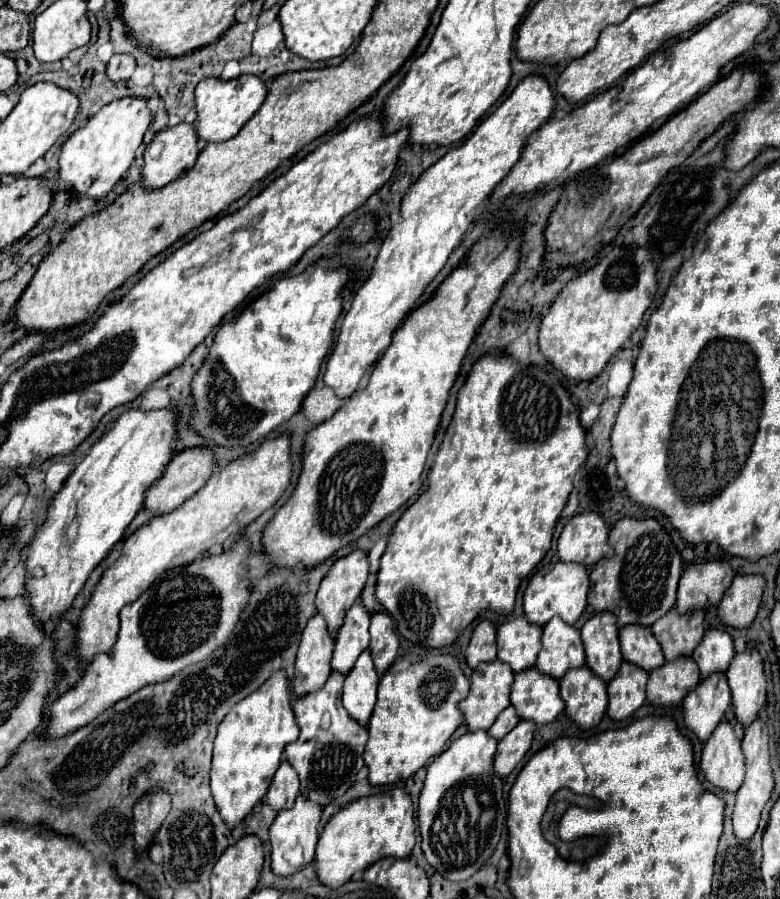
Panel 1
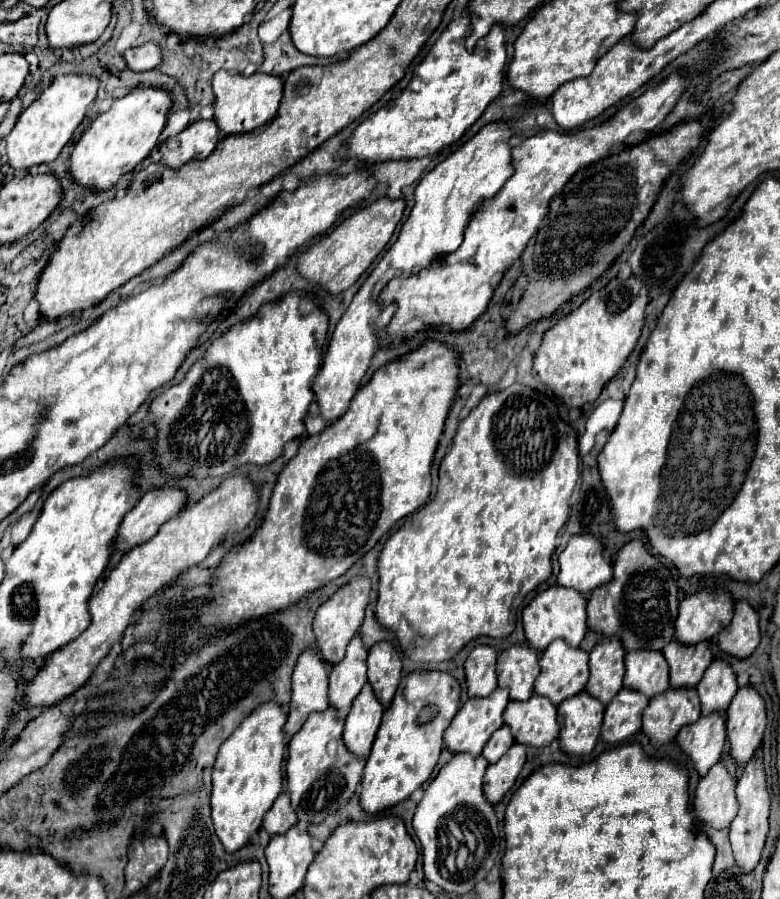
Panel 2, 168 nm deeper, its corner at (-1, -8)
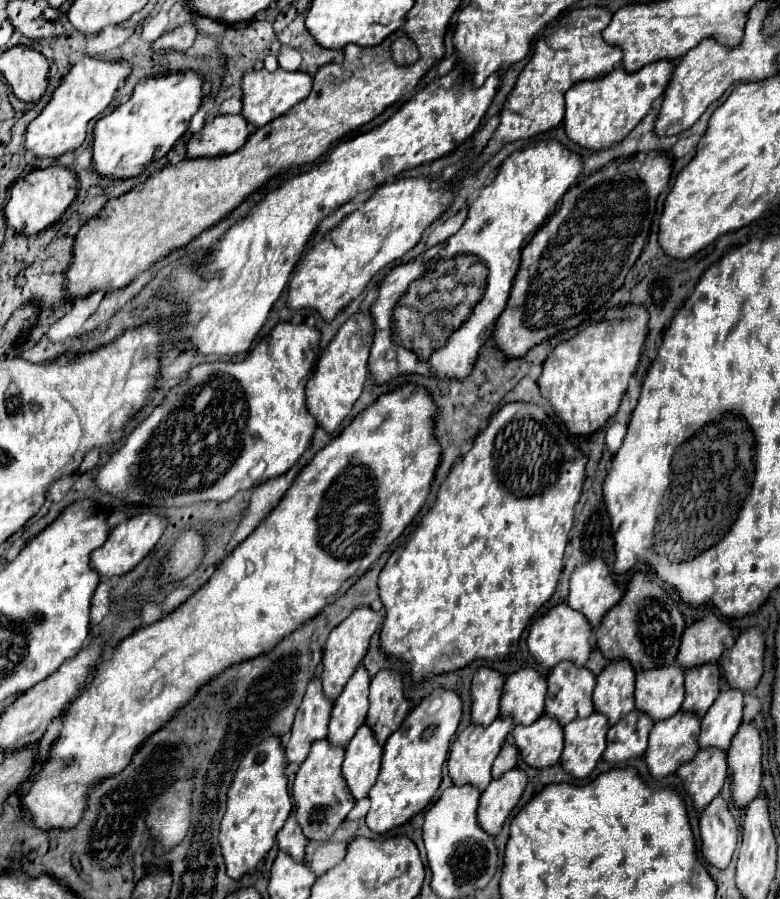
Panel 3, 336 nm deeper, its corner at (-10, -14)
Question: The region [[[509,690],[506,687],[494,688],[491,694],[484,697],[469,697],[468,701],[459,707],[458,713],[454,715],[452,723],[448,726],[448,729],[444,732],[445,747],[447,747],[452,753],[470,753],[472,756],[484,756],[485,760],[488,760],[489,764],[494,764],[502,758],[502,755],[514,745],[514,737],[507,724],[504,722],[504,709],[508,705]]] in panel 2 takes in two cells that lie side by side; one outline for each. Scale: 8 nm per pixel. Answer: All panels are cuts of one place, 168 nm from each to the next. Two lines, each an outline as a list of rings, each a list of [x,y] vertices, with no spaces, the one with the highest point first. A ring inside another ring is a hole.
[[[506,687],[494,688],[491,694],[484,697],[469,697],[468,701],[459,707],[452,723],[444,732],[445,747],[452,753],[470,753],[472,756],[481,755],[484,746],[497,728],[504,725],[504,709],[508,705],[509,690]]]
[[[507,724],[497,728],[490,736],[488,743],[484,746],[481,756],[488,760],[489,764],[494,764],[502,758],[502,755],[514,745],[514,737]]]

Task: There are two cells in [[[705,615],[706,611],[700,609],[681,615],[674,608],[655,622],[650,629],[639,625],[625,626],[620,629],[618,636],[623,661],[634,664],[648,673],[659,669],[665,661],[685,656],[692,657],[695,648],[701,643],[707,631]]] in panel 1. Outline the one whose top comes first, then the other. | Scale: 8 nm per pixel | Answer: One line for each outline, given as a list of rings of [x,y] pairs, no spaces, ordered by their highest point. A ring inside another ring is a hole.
[[[674,608],[655,622],[650,629],[659,641],[666,661],[692,657],[707,631],[705,615],[706,611],[700,609],[681,615]]]
[[[639,625],[625,626],[620,629],[618,638],[623,661],[638,666],[644,672],[659,669],[666,661],[651,629]]]

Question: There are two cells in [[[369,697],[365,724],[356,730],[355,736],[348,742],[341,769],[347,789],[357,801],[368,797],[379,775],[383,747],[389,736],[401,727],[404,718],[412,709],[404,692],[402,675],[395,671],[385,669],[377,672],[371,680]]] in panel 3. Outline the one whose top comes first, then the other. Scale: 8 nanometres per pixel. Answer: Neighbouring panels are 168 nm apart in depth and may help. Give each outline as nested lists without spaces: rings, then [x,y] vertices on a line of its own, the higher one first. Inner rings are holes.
[[[380,670],[371,680],[369,708],[365,724],[384,747],[387,739],[394,734],[408,716],[412,706],[406,697],[400,673]]]
[[[368,725],[356,730],[345,749],[341,775],[354,800],[368,797],[380,771],[383,747]]]

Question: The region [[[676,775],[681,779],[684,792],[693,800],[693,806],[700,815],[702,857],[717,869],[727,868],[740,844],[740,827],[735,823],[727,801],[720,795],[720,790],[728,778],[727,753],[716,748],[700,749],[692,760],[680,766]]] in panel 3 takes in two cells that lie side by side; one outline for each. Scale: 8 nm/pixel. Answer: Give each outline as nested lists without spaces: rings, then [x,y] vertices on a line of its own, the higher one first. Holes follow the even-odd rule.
[[[716,748],[700,749],[692,760],[680,766],[676,775],[700,815],[720,795],[728,778],[727,753]]]
[[[721,795],[700,814],[701,854],[711,866],[724,869],[740,844],[740,827],[735,823],[729,805]]]

